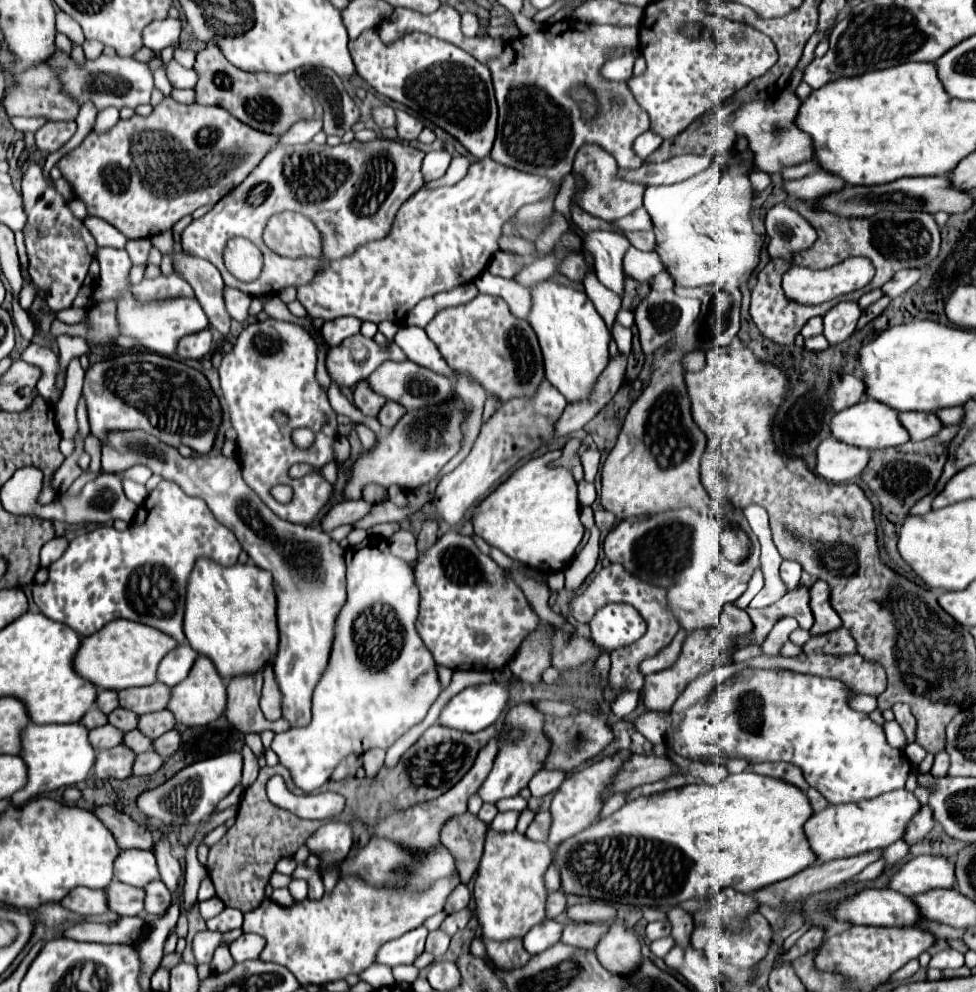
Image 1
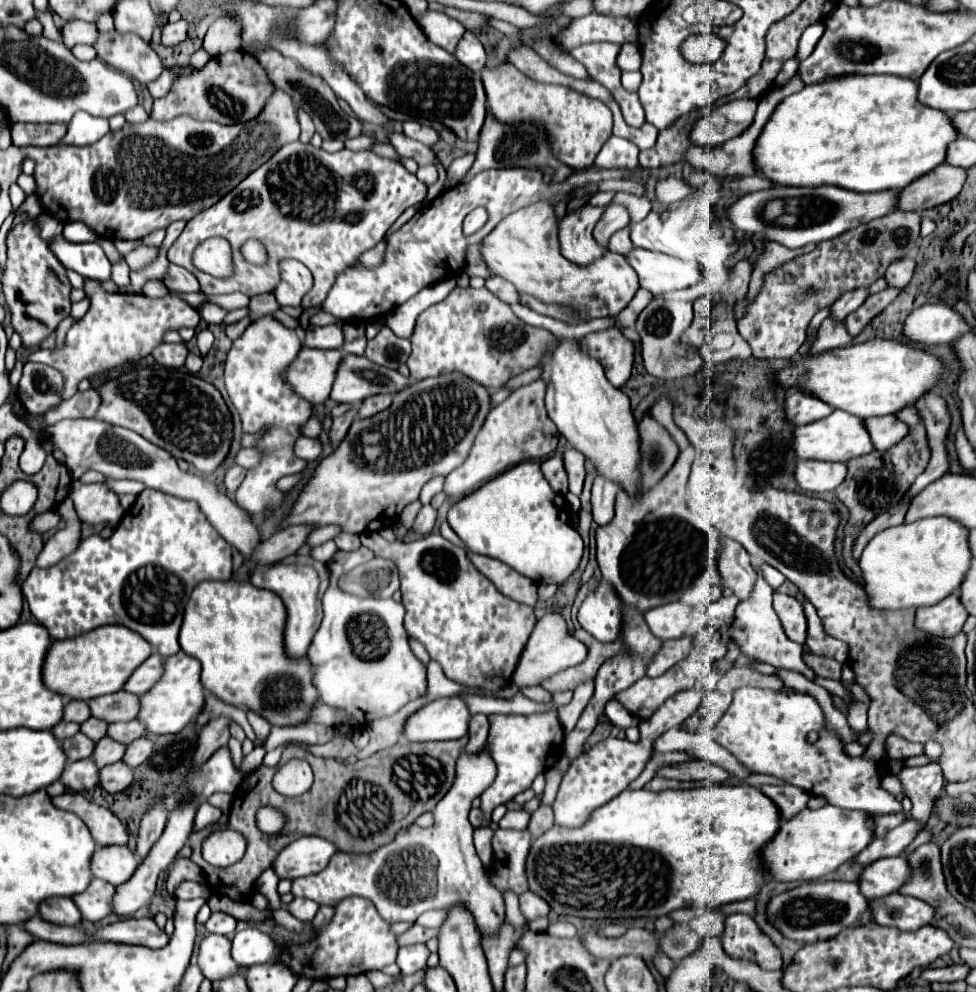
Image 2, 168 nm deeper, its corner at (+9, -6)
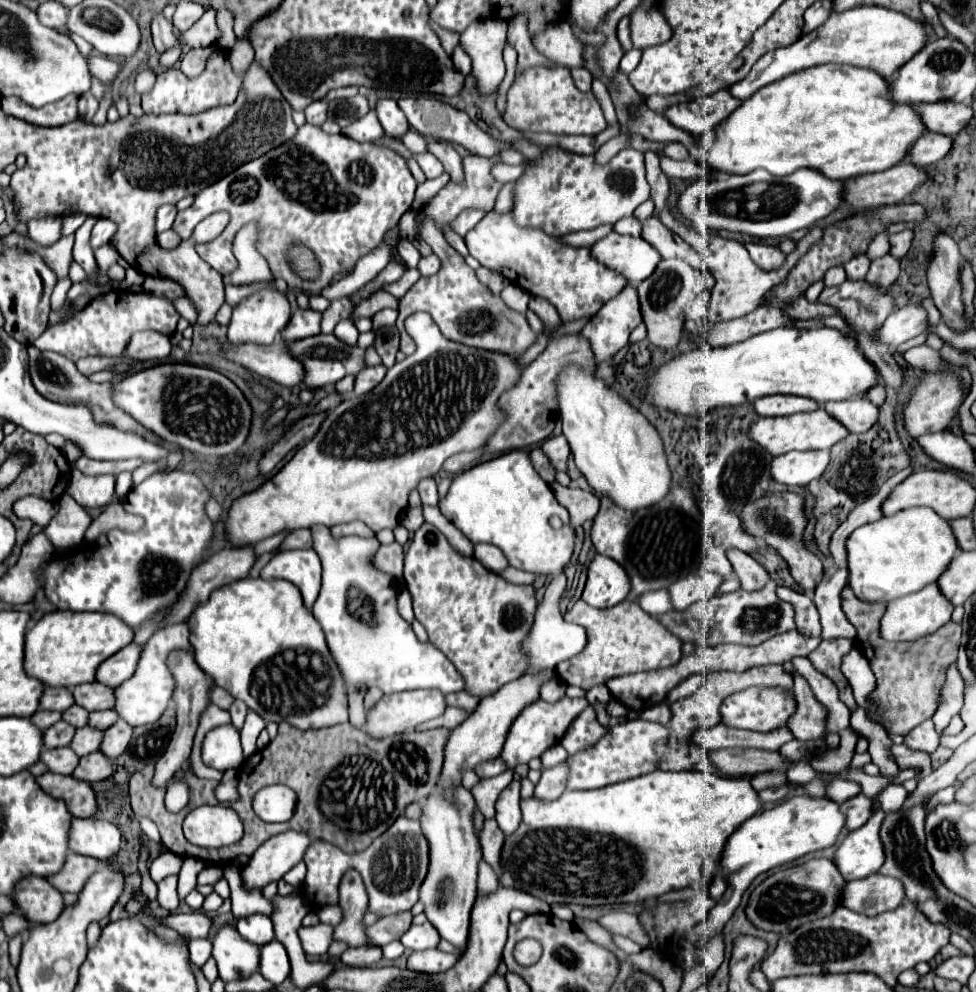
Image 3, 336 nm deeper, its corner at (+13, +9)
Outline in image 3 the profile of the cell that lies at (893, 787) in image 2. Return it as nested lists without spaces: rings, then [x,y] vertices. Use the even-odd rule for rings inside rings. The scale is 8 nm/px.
[[[835,778],[835,780],[829,784],[829,788],[827,788],[827,796],[829,796],[831,800],[835,800],[835,802],[845,802],[845,800],[857,796],[857,794],[861,794],[861,786],[859,786],[857,782],[853,782],[853,780]]]

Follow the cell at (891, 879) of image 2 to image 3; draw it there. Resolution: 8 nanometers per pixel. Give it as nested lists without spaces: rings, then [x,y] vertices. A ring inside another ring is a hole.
[[[875,802],[875,814],[869,822],[849,832],[843,844],[835,852],[835,864],[845,880],[859,880],[871,874],[877,874],[881,864],[885,864],[885,852],[881,844],[881,824],[885,820],[885,812]]]

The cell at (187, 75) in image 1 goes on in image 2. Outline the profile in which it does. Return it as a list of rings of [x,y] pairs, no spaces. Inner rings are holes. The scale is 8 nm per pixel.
[[[97,31],[97,39],[93,43],[97,51],[97,59],[109,63],[113,69],[123,71],[129,77],[135,77],[143,85],[157,79],[163,71],[161,59],[151,49],[147,41],[143,41],[135,33],[119,33],[113,31]]]

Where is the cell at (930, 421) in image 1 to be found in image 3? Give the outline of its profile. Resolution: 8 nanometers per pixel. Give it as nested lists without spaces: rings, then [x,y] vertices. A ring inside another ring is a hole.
[[[851,398],[843,402],[829,402],[823,404],[823,408],[837,418],[843,426],[847,426],[853,434],[863,434],[879,420],[879,406],[875,406],[867,398]]]

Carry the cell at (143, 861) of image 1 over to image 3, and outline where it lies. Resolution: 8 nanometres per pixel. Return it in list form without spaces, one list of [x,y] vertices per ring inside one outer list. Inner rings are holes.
[[[73,818],[69,832],[71,852],[107,862],[121,848],[121,832],[115,824],[99,818]]]

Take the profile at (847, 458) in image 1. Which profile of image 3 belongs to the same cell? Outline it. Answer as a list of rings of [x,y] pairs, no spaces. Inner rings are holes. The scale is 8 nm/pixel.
[[[829,450],[825,452],[787,452],[773,458],[771,476],[787,486],[805,486],[817,480],[829,466]]]

